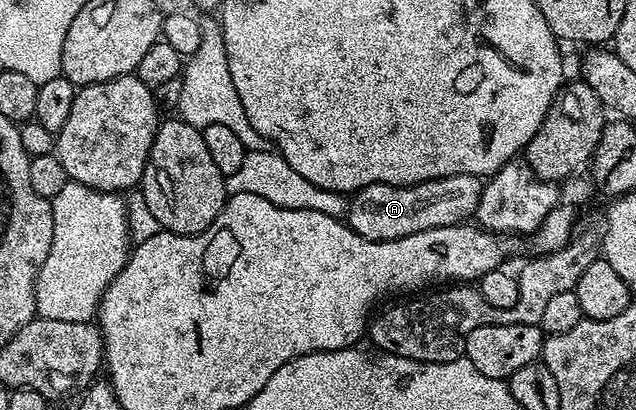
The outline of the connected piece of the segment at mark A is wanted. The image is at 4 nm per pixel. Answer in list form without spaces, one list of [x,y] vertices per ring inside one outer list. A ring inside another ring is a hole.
[[[457,174],[416,184],[370,184],[350,197],[345,223],[366,240],[396,240],[421,230],[453,226],[470,221],[483,193],[484,181],[477,176]]]

